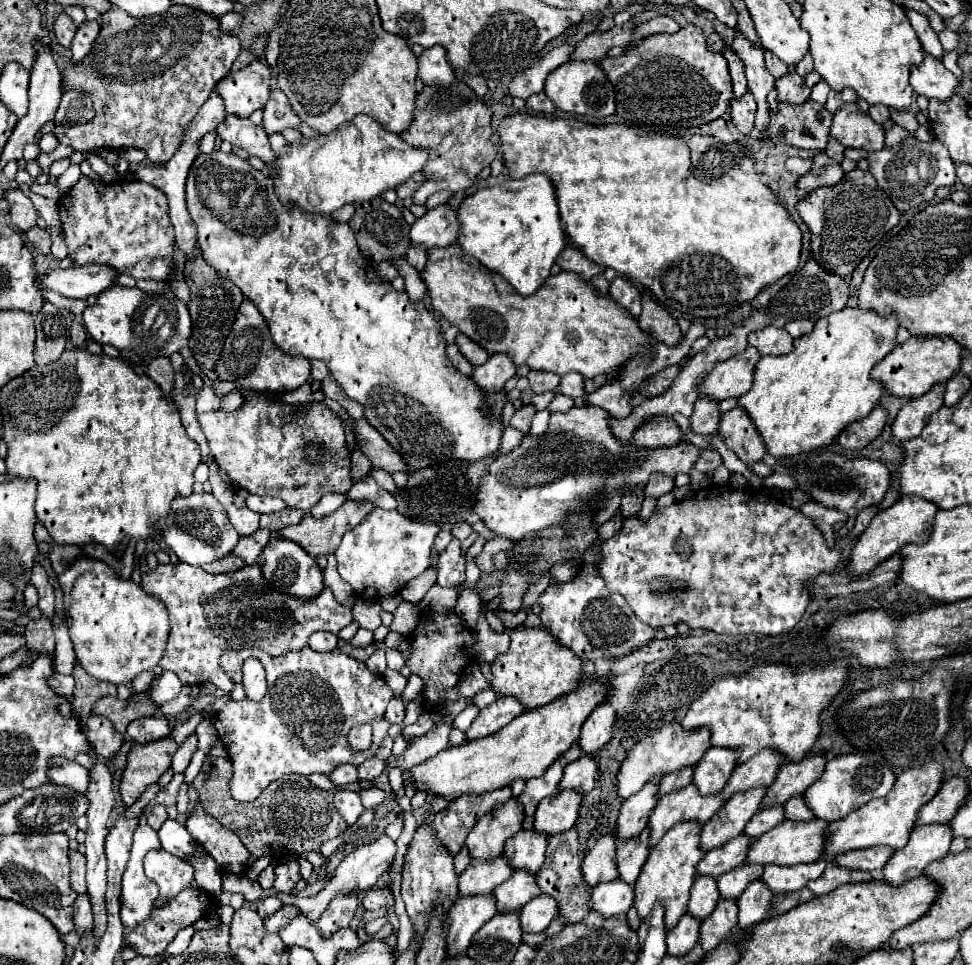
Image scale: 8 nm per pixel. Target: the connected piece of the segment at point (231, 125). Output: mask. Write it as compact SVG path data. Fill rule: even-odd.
M228 115L224 123L220 123L216 133L222 141L230 141L232 145L246 149L250 155L260 157L268 167L274 165L276 157L268 143L268 135L260 125L254 125L250 119L238 119L234 115Z

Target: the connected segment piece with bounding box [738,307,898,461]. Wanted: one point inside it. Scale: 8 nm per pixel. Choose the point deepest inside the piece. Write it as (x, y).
(799, 403)

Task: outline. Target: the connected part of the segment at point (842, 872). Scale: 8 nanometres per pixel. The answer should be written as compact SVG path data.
M828 863L824 875L812 883L808 883L808 887L816 893L816 895L826 895L832 889L846 885L846 883L856 883L856 881L870 881L872 875L866 871L848 871L848 867L836 867L834 863Z

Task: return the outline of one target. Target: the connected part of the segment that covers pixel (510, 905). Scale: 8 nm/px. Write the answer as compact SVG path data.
M514 871L514 875L504 881L500 887L494 889L494 895L498 899L498 911L520 911L524 903L540 895L540 887L536 883L536 875L530 871Z

